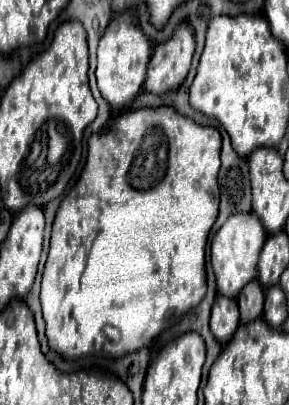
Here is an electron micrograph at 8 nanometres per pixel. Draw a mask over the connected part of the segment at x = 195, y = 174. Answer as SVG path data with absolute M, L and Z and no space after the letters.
M172 106L162 108L140 108L130 110L114 120L110 120L100 132L92 134L88 140L88 160L86 166L76 182L76 186L66 194L62 200L50 238L50 252L42 272L42 312L46 320L46 336L50 348L58 352L64 360L74 360L88 354L106 354L106 356L126 356L144 346L148 346L160 332L168 326L176 324L190 308L200 304L206 294L206 272L204 272L204 256L206 256L206 242L212 224L218 218L220 206L220 188L218 188L218 170L220 170L220 148L222 136L220 130L214 126L200 126L194 120L178 114Z

